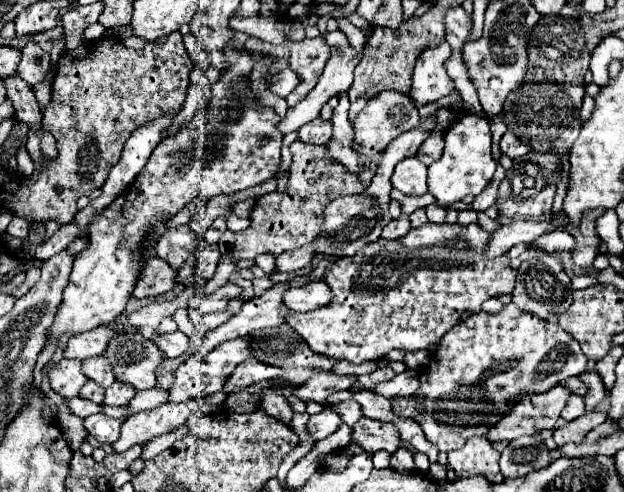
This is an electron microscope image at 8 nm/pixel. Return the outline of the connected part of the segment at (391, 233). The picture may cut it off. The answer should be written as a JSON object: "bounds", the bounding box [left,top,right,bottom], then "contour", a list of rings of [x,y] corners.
{"bounds":[383,215,411,239],"contour":[[[401,215],[397,219],[391,219],[385,227],[383,227],[383,235],[385,239],[399,239],[399,237],[405,237],[407,233],[411,231],[411,221],[409,221],[409,215]]]}

